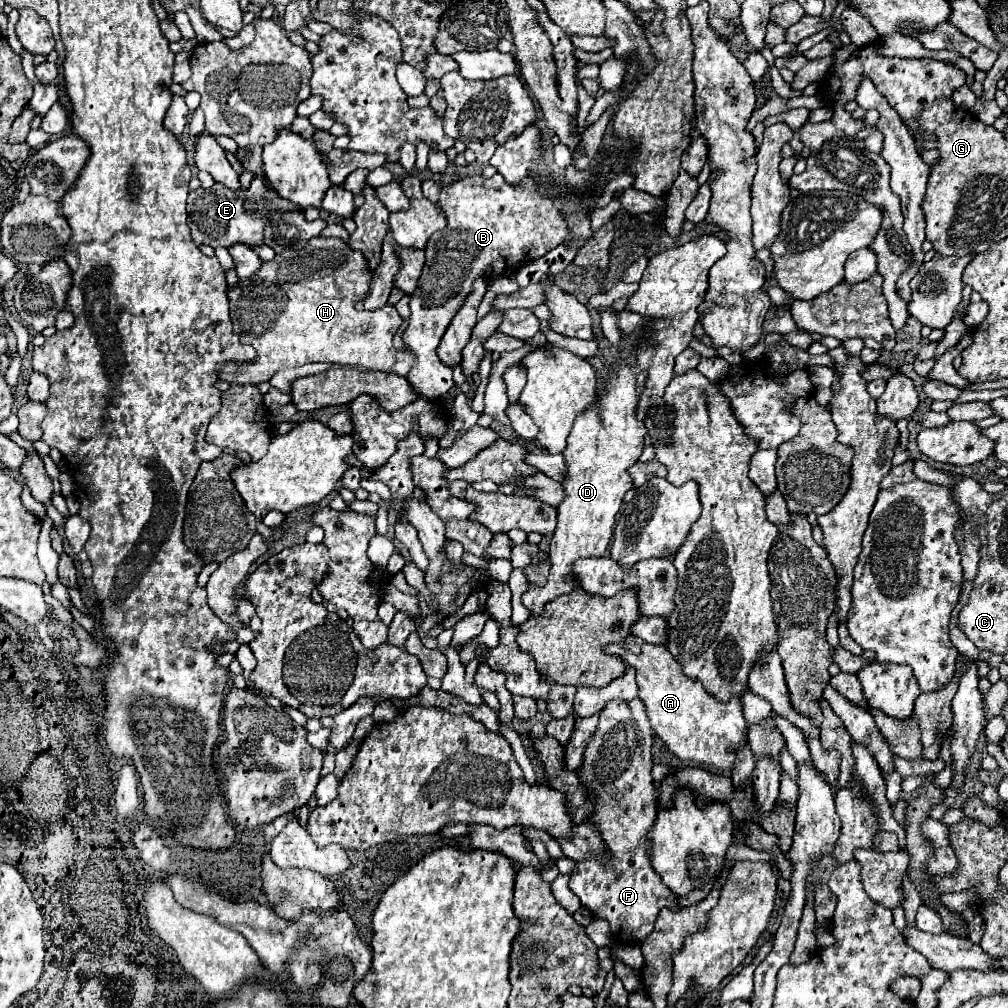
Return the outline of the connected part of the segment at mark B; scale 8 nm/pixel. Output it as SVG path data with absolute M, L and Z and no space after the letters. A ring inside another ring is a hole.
M494 174L492 178L468 176L444 186L438 202L440 210L448 218L448 226L442 232L436 232L426 246L426 264L418 290L412 294L410 302L410 324L402 334L404 344L418 356L418 364L406 378L426 400L438 400L454 386L452 368L440 360L436 348L450 320L472 290L474 280L478 276L492 280L504 272L504 266L508 266L508 274L516 274L522 264L544 256L568 238L564 216L556 212L552 196L536 184L536 178L524 178L520 184L508 184L500 174ZM442 276L446 276L446 282L440 280Z

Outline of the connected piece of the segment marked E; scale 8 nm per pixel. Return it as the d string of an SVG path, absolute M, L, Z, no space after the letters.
M256 176L250 188L224 188L224 184L216 182L212 188L192 190L188 196L188 226L192 230L192 240L200 244L208 244L212 248L232 244L246 244L250 248L264 244L264 228L272 218L276 208L296 208L290 200L280 198L280 194L268 186L266 176Z

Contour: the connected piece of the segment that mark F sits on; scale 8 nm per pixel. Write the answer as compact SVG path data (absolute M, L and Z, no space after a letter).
M638 698L626 702L626 700L612 700L600 710L600 724L594 732L592 740L586 746L584 762L580 764L580 778L590 788L590 792L596 796L596 816L592 816L592 822L598 826L604 844L614 860L582 860L576 862L576 872L570 876L570 888L580 898L582 906L590 908L594 916L606 918L610 922L610 928L614 936L632 938L622 942L642 942L652 930L656 916L662 908L678 908L676 896L672 890L656 876L656 870L650 864L650 840L648 830L652 828L656 820L656 792L654 792L654 780L650 776L652 770L652 740L654 732L648 720L648 714L644 712L644 704L640 704Z

